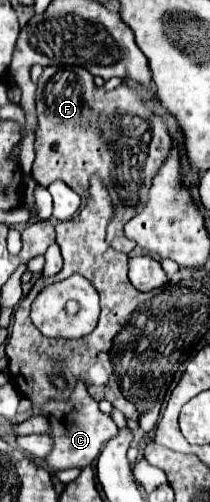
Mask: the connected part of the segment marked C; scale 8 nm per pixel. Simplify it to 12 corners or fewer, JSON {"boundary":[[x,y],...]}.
{"boundary":[[86,395],[34,407],[52,425],[52,471],[90,465],[118,435]]}

